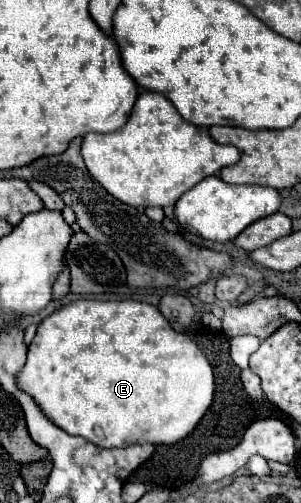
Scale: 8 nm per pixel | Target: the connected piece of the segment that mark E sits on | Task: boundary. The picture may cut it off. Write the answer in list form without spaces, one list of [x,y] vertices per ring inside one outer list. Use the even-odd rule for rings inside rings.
[[[78,299],[72,301],[70,305],[62,307],[62,309],[56,309],[52,315],[48,315],[38,325],[38,333],[32,339],[32,343],[28,345],[26,365],[22,367],[22,371],[18,371],[16,383],[24,393],[28,393],[34,399],[34,403],[40,407],[40,411],[54,425],[58,425],[60,429],[64,429],[70,435],[80,435],[80,437],[92,441],[98,447],[126,447],[126,445],[132,445],[132,443],[152,443],[152,445],[178,443],[196,427],[196,423],[208,411],[208,407],[212,403],[212,395],[214,395],[214,373],[212,373],[212,367],[210,367],[208,359],[198,349],[198,345],[188,335],[176,333],[154,305],[140,303],[140,301],[135,300]]]

